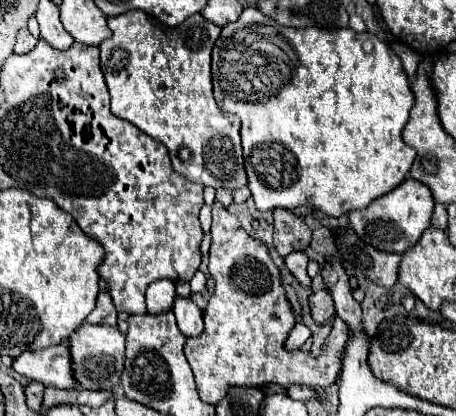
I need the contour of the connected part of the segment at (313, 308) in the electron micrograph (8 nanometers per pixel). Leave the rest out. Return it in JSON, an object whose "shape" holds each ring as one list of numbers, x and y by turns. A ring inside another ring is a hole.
{"shape":[[328,290,314,292,308,298,308,302,310,302,310,312,312,312,312,318,316,324,330,322,330,318,334,316,334,302,332,302,332,296]]}

